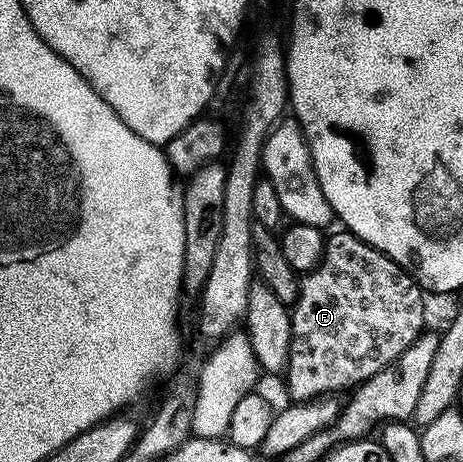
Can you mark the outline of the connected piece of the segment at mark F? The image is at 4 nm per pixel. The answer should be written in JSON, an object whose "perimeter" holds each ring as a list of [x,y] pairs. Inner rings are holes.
{"perimeter":[[[330,231],[326,235],[321,260],[317,267],[300,277],[297,299],[291,305],[291,342],[283,379],[289,391],[288,399],[293,402],[314,400],[320,396],[341,394],[344,388],[356,388],[395,362],[426,327],[427,296],[417,279],[387,258],[387,254],[363,242],[354,232],[340,231]]]}

